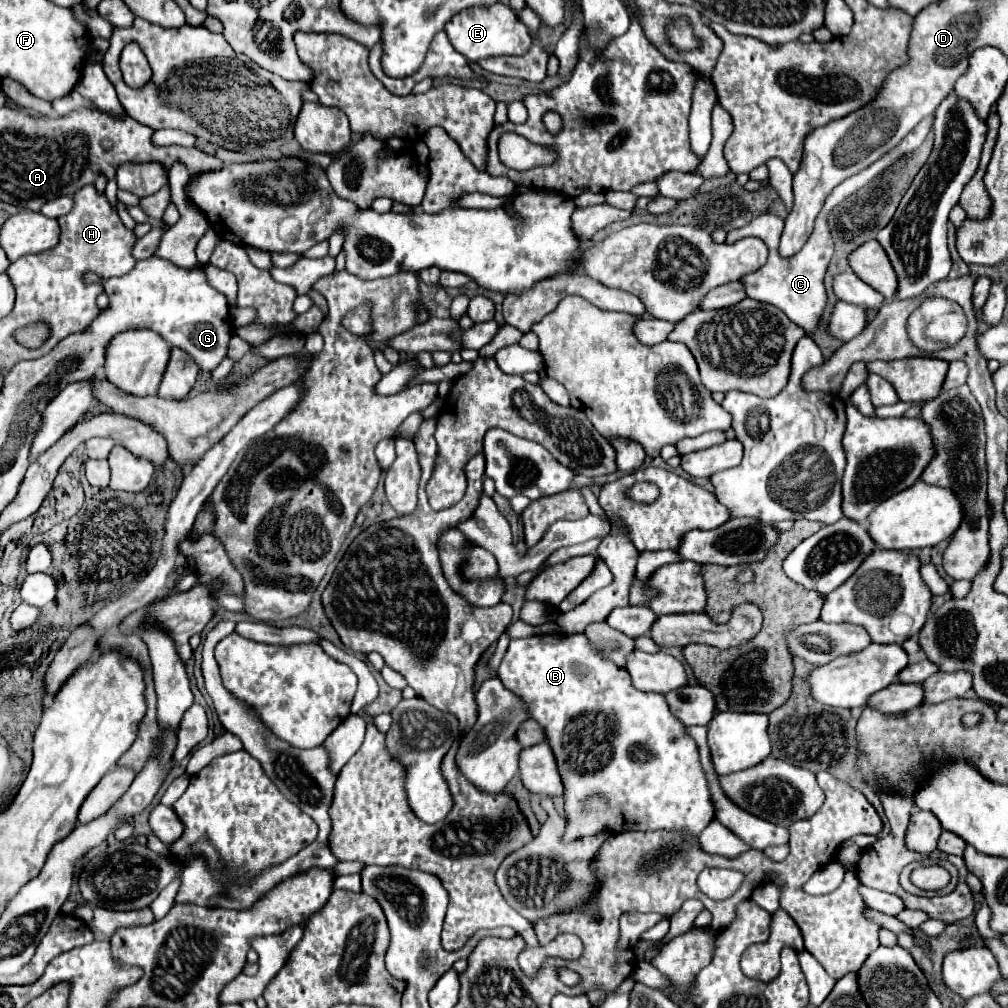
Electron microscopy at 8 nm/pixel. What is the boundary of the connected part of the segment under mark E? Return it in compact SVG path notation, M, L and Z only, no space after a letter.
M498 2L496 6L474 6L472 10L462 10L460 14L456 14L456 18L450 18L444 30L452 46L460 54L464 54L470 62L502 54L524 54L530 46L528 30L516 20L514 12L502 2Z

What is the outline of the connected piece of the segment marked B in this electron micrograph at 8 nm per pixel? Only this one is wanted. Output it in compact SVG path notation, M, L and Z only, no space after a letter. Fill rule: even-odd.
M546 634L546 636L514 638L514 640L510 640L510 646L508 646L508 650L502 658L502 664L500 664L498 672L500 672L500 680L504 682L504 686L510 688L512 692L516 692L528 704L530 716L546 728L548 744L552 746L552 752L558 760L562 782L566 786L566 790L564 790L566 806L564 808L566 808L568 826L566 826L564 840L576 840L576 838L582 838L582 836L588 836L588 834L596 834L604 828L610 828L612 832L676 830L676 832L682 832L682 834L688 834L688 836L698 836L708 826L708 822L712 822L714 804L712 804L712 796L710 796L710 786L708 786L706 774L700 766L700 756L698 756L698 750L696 750L696 742L692 742L692 738L688 738L688 734L684 734L686 726L668 710L664 694L652 694L652 692L636 690L632 686L632 680L626 674L626 670L620 670L618 666L612 666L610 660L606 660L598 650L594 650L590 646L590 642L584 634Z

